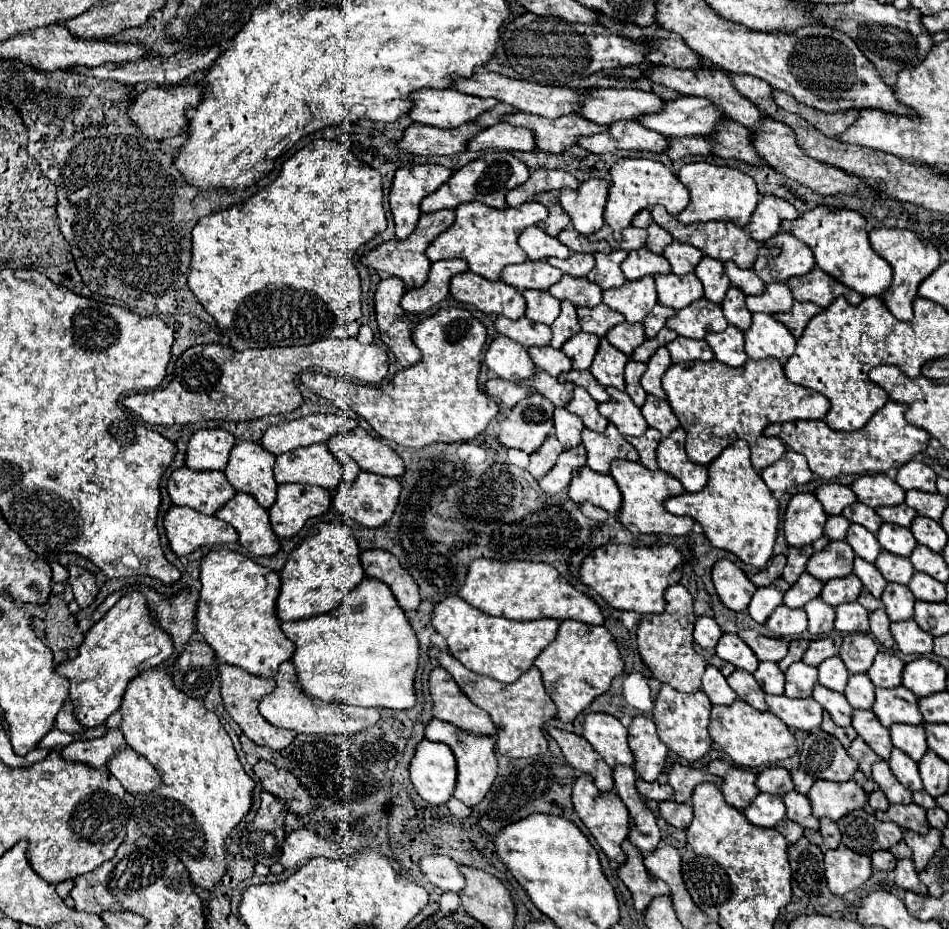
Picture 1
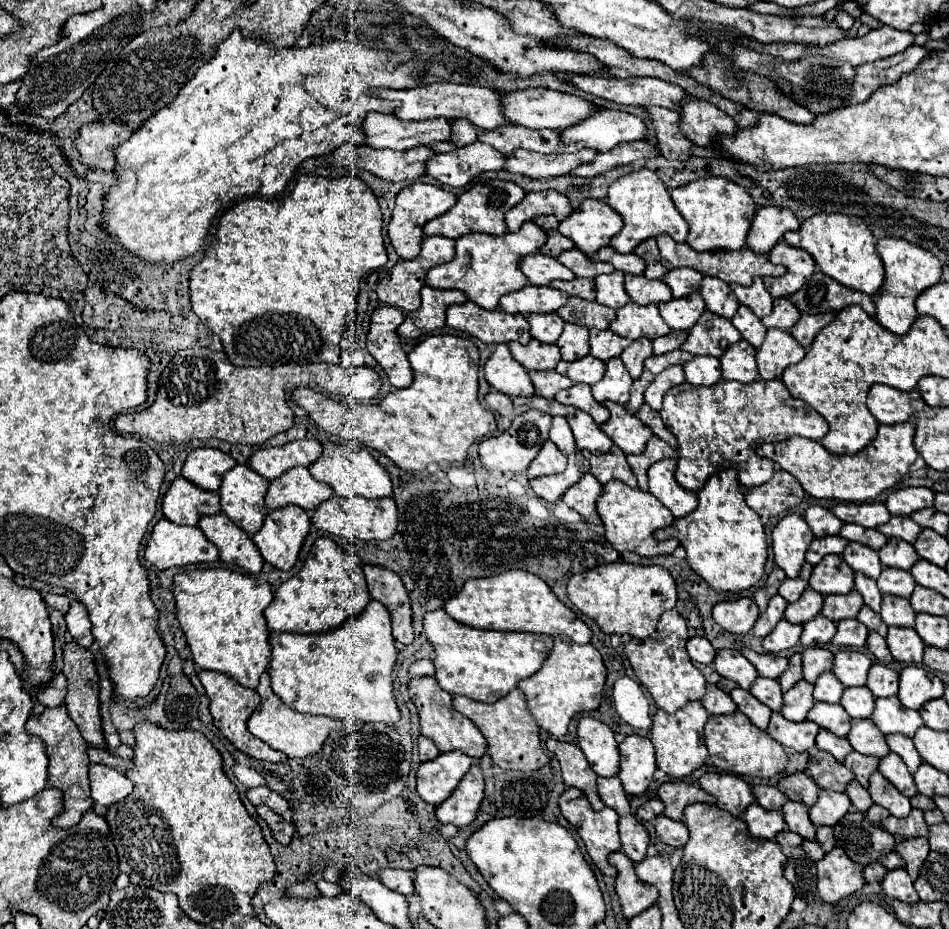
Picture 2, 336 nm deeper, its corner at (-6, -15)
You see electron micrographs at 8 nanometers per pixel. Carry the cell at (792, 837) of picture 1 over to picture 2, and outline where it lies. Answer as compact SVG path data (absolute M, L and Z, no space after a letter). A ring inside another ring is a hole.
M783 830L783 832L779 832L775 840L781 844L781 848L783 848L785 852L791 852L795 846L801 846L801 842L803 842L803 838L801 838L799 834L791 832L791 830Z

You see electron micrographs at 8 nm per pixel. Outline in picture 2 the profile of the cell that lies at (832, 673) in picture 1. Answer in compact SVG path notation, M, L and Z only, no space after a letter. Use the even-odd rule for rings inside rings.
M825 672L815 682L813 696L815 696L815 700L821 700L821 702L839 704L841 696L843 696L843 690L845 690L843 684L839 684L839 680L833 676L833 672Z

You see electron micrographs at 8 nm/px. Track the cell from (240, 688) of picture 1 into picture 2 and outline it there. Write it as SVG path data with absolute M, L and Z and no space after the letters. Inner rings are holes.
M201 670L199 672L199 678L201 678L201 684L205 686L205 692L209 696L209 710L213 714L213 720L215 720L215 726L223 732L225 738L229 738L235 748L239 748L241 752L245 752L247 756L251 758L257 758L257 760L267 760L267 762L285 762L287 756L279 750L273 750L271 746L267 746L265 742L261 742L259 738L255 738L249 730L247 730L247 720L249 716L255 712L255 708L259 706L261 702L261 696L257 690L249 690L249 688L243 688L241 684L237 684L235 680L231 680L229 676L221 674L221 672L209 672L209 670Z

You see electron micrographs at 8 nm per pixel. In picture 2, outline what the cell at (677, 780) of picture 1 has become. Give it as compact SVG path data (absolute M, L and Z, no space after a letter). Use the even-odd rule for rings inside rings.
M665 782L665 784L661 784L659 798L665 804L665 816L669 816L671 820L683 820L685 806L689 806L693 802L715 804L715 796L711 796L705 790L701 790L699 786L687 784L687 782Z

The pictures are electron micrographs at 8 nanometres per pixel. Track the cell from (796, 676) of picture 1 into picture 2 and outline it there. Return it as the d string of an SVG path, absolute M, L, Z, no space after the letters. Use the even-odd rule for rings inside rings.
M799 680L795 688L783 694L783 708L781 714L791 722L803 722L807 718L809 708L813 708L813 686L807 680Z

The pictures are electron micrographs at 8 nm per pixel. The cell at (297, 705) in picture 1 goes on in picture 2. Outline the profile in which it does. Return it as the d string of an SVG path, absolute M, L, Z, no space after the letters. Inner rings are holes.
M267 672L261 676L257 692L261 694L261 704L247 722L249 732L253 732L259 740L269 744L271 748L285 752L289 758L305 758L309 754L319 752L323 742L329 738L329 734L333 730L343 730L345 728L343 720L333 720L333 718L325 718L325 716L311 716L311 714L299 714L299 712L291 710L289 706L285 706L281 702L281 698L271 690L271 680L269 680Z

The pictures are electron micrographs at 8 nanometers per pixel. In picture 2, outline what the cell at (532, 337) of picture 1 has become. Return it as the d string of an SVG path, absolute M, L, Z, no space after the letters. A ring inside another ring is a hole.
M535 338L525 346L519 342L511 342L509 350L513 358L527 370L551 370L561 362L557 344L543 344Z

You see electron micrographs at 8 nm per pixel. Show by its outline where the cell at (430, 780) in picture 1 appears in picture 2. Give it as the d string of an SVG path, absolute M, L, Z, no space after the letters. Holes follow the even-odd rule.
M459 750L443 752L429 762L421 762L417 770L419 796L433 806L443 804L459 786L461 778L469 772L473 762L475 760L471 760Z

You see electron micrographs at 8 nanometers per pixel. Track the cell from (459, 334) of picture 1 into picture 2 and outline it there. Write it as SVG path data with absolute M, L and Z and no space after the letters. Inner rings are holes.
M433 334L419 342L411 352L409 352L409 362L413 368L413 384L405 390L395 390L387 394L381 404L357 404L353 400L333 400L327 398L311 388L297 388L291 398L297 406L305 408L309 416L329 434L339 436L341 440L347 442L361 442L367 448L383 452L387 458L391 458L401 470L415 472L415 470L425 470L431 462L463 462L467 458L469 446L475 444L477 438L491 436L497 430L495 416L487 412L477 398L479 390L479 350L477 346L463 336L451 336L451 334Z

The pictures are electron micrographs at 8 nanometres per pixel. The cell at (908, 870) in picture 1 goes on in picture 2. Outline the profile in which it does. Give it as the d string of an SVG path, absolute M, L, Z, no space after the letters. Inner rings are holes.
M903 868L887 872L887 876L883 878L883 892L887 896L901 900L901 902L907 902L907 904L919 902L919 896L913 888L913 880L909 878L909 874Z

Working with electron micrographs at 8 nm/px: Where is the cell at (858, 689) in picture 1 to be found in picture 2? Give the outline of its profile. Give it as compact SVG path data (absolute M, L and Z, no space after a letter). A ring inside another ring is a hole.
M867 686L861 688L845 688L841 706L847 710L851 718L871 718L875 710L875 696L867 690Z

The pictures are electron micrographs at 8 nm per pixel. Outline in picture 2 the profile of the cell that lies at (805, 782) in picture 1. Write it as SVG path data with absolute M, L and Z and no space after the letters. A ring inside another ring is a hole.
M797 772L797 774L785 776L785 778L779 782L779 790L781 790L789 800L803 802L805 806L813 806L813 804L817 802L817 796L819 796L817 784L815 784L805 772Z

